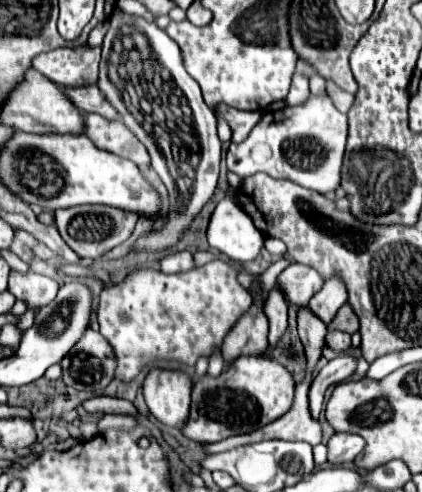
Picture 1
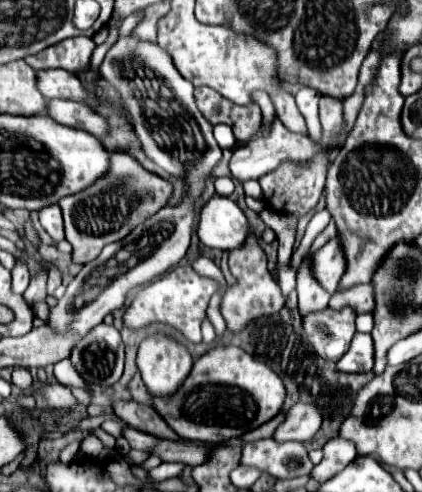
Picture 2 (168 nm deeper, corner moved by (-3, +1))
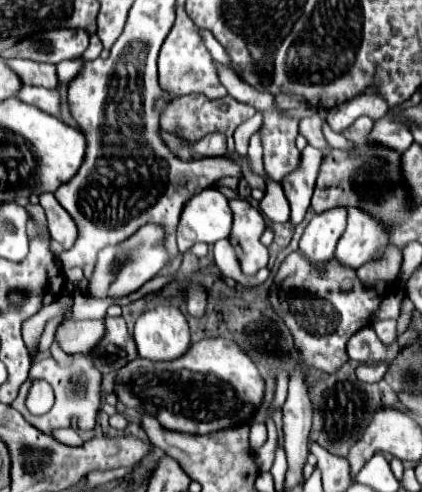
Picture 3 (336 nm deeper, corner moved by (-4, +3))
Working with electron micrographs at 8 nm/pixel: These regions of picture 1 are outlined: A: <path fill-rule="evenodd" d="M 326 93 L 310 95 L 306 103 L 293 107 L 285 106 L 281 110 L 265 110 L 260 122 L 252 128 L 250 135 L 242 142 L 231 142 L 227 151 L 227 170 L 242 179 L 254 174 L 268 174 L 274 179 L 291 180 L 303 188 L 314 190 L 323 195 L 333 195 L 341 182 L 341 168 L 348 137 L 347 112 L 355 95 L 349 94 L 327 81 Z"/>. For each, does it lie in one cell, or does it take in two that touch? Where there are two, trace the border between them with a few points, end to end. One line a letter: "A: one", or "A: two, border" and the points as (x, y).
A: two, border (327, 92), (335, 107), (346, 114)

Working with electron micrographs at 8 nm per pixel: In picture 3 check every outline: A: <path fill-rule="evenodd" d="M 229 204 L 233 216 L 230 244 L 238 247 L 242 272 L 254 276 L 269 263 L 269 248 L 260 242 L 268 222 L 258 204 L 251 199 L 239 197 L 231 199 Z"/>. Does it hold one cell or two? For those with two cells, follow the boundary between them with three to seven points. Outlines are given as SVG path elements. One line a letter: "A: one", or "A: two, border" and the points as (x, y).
A: one

